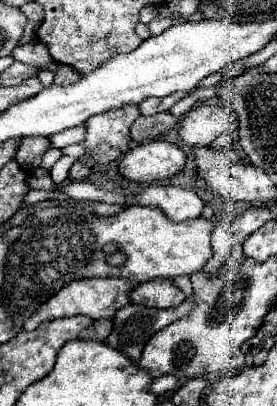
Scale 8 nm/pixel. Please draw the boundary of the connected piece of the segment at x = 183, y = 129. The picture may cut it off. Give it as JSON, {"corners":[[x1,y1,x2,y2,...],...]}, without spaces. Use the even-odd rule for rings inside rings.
{"corners":[[202,105,180,117,178,135,190,147,208,147,216,137,234,129,234,125,236,113,228,113,216,105]]}

